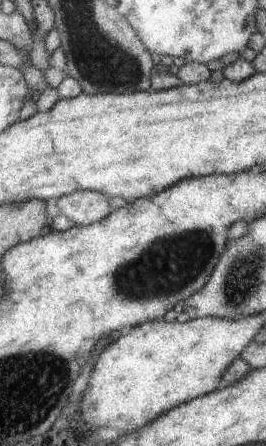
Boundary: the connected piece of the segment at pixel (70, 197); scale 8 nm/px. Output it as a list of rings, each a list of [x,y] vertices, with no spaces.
[[[76,191],[58,198],[58,209],[75,225],[90,225],[91,223],[104,219],[113,210],[110,207],[111,196],[100,191]]]

